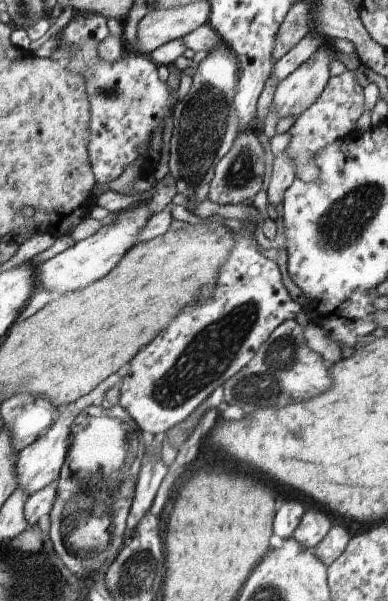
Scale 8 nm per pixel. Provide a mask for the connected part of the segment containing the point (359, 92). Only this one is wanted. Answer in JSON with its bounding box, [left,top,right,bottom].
[283,70,364,183]

